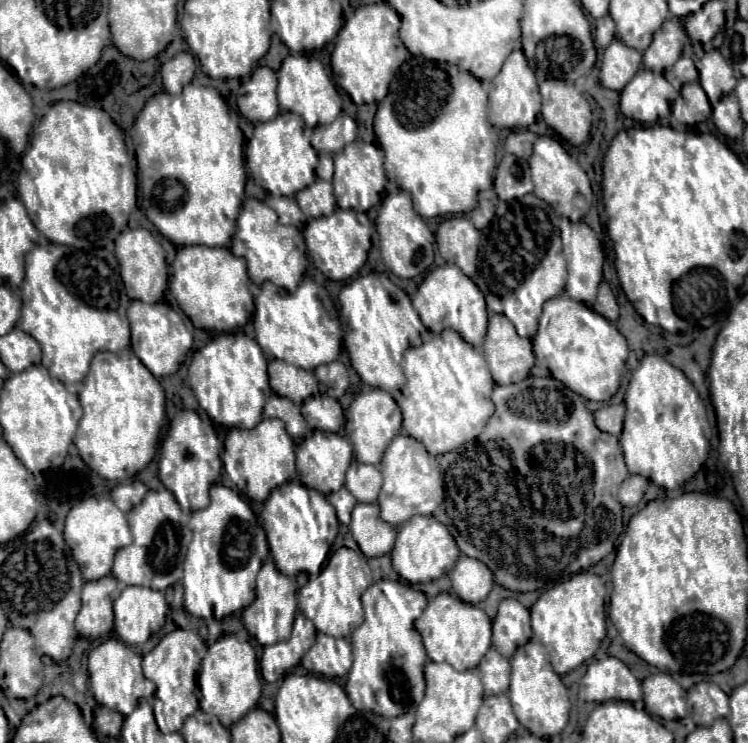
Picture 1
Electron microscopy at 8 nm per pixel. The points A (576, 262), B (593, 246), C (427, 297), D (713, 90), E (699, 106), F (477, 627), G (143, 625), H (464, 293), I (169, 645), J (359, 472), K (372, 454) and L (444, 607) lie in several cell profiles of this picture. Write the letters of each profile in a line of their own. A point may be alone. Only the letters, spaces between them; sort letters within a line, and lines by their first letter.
A B
C H
D
E
F L
G
I
J
K

